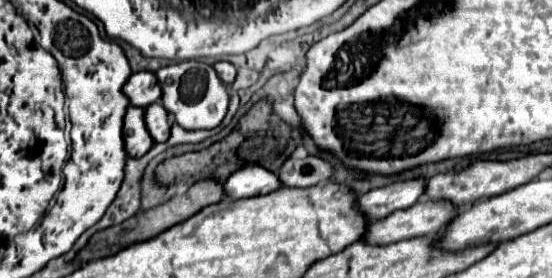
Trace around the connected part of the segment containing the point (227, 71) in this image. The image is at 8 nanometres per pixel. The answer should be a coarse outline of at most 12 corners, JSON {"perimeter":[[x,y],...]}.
{"perimeter":[[216,62],[218,78],[232,84],[236,68],[230,62]]}

